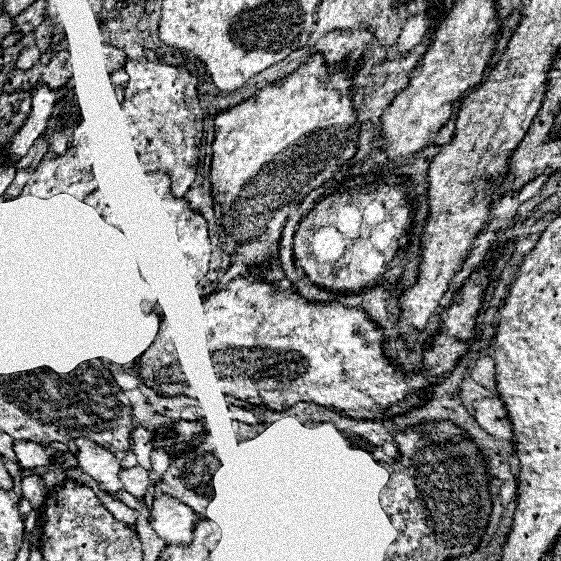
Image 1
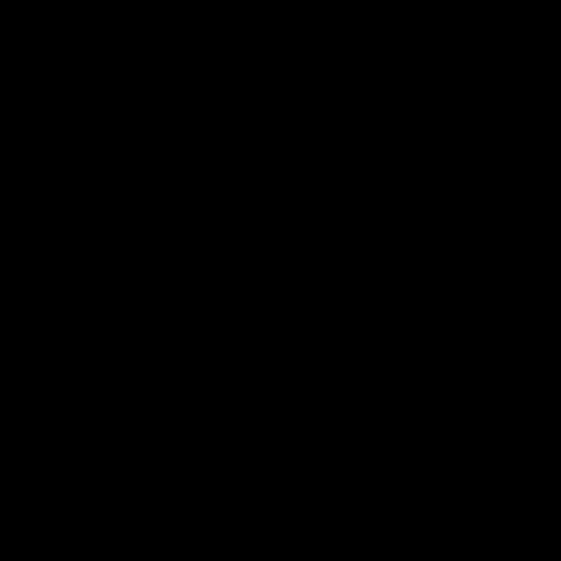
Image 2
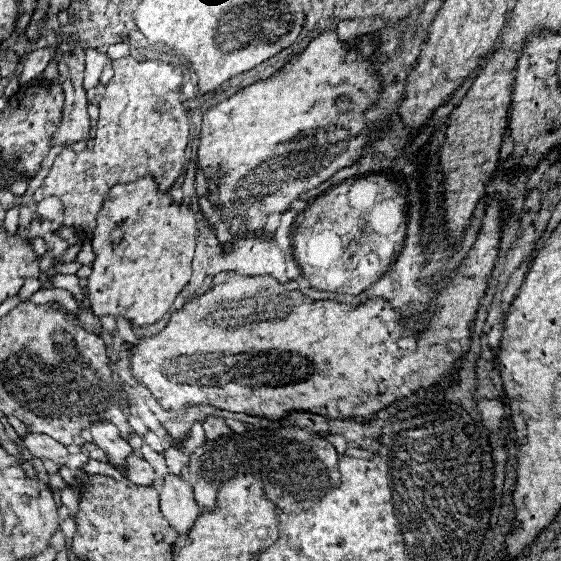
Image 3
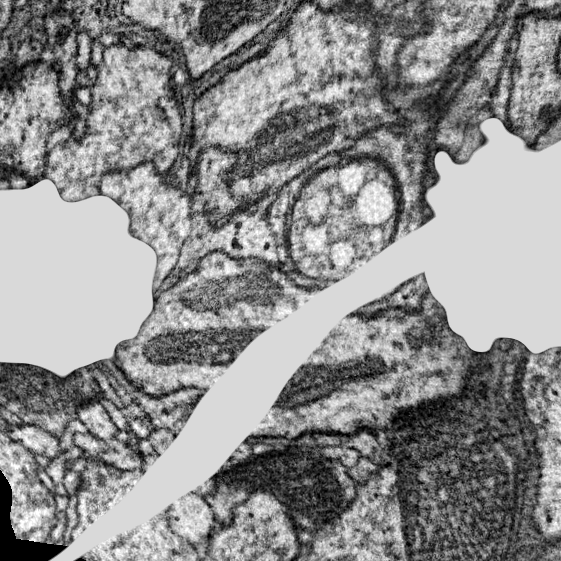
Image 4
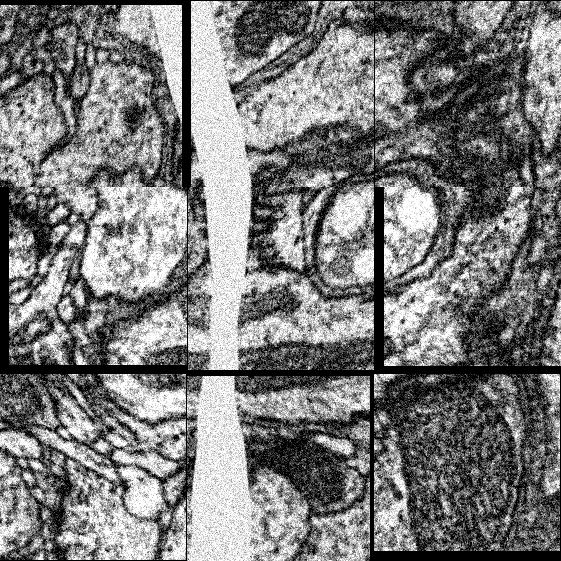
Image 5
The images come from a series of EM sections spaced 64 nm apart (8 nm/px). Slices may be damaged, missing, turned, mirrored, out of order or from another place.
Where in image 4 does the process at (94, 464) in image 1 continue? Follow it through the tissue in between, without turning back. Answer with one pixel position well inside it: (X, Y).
(97, 419)

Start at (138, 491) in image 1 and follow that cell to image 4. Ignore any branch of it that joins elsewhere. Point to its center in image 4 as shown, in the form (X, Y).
(124, 457)

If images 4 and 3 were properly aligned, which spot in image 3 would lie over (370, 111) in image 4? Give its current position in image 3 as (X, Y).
(387, 132)

